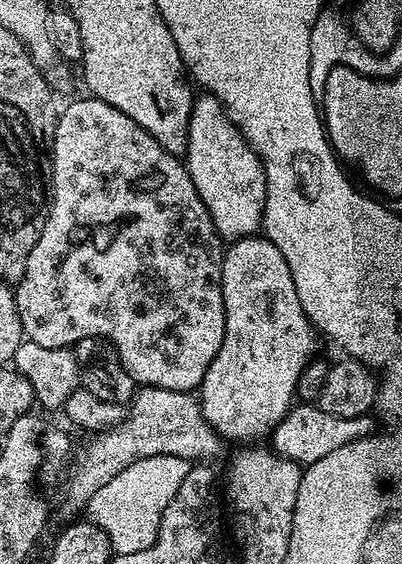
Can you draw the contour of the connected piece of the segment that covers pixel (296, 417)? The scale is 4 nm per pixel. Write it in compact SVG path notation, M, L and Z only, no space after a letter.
M296 403L272 430L270 445L280 456L290 458L301 467L307 467L325 455L330 455L330 451L338 451L338 447L344 447L346 443L372 436L377 432L378 425L370 418L368 415L343 417L321 409L316 403Z

